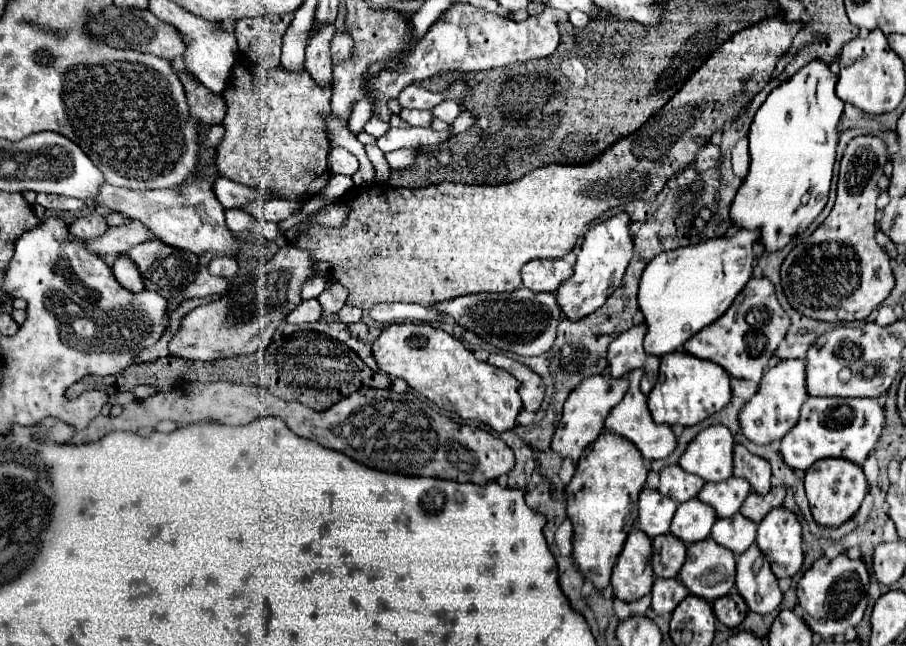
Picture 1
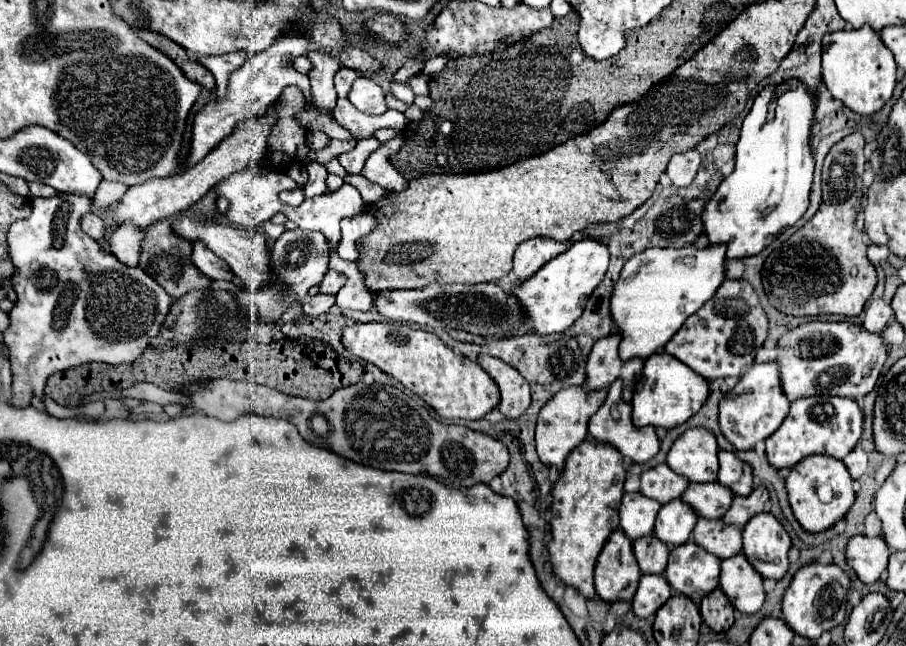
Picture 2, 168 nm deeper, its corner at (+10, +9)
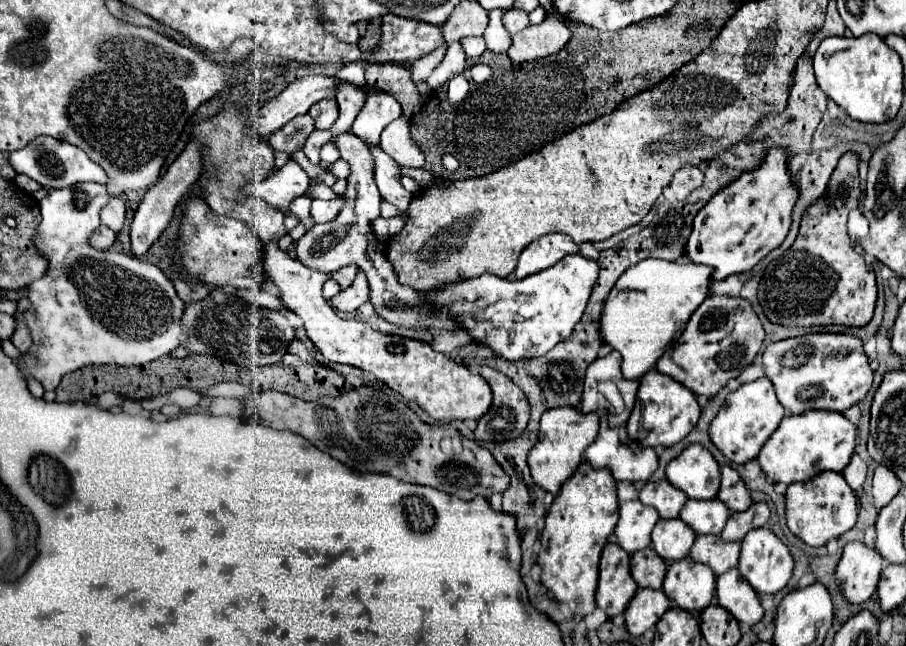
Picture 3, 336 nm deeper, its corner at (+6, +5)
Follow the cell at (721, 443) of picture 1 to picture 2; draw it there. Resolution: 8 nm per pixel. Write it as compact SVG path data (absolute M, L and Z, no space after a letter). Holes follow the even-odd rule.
M686 429L666 459L666 465L686 477L690 483L710 483L718 475L718 445L712 433L704 429Z

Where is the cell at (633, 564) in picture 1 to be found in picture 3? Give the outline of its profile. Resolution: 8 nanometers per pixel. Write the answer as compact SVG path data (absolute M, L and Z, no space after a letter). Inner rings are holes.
M606 543L600 557L600 581L596 589L596 605L606 611L608 617L624 613L628 601L632 601L638 585L628 573L630 555L616 543Z

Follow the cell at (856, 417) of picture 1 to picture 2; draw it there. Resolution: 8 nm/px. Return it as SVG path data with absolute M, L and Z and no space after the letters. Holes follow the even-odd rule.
M829 395L800 398L790 405L790 413L780 429L768 437L766 457L776 469L792 469L808 455L830 455L834 459L844 459L854 449L860 435L862 411L856 401Z

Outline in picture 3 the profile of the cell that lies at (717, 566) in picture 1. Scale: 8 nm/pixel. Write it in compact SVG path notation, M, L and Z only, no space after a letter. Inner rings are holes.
M684 557L668 565L662 591L676 607L700 613L716 597L716 575L708 565Z

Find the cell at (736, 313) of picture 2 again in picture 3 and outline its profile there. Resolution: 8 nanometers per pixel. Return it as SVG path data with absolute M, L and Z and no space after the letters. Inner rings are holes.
M710 295L692 313L684 333L672 341L656 369L692 389L696 395L714 397L730 379L736 379L758 355L766 333L748 299Z

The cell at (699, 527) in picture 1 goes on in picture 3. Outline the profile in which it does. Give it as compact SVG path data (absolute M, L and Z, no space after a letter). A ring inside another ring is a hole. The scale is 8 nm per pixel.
M678 517L672 521L658 521L652 531L652 547L666 561L678 561L690 553L696 533Z

